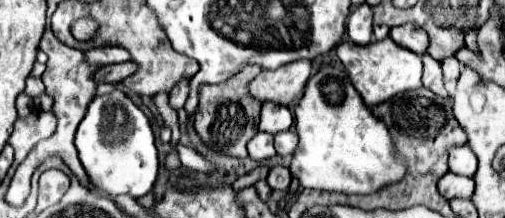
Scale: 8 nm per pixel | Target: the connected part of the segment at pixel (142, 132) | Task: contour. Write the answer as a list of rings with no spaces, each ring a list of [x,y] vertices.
[[[121,90],[93,98],[77,128],[75,146],[79,150],[79,160],[95,188],[109,194],[129,194],[133,198],[141,198],[151,192],[159,172],[155,136],[149,118]]]

